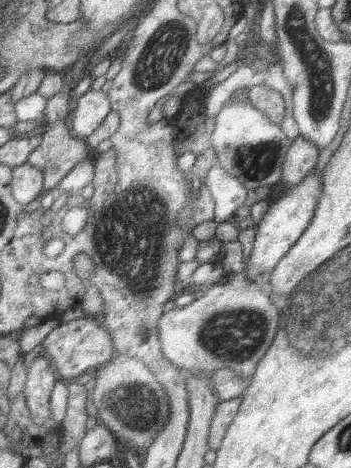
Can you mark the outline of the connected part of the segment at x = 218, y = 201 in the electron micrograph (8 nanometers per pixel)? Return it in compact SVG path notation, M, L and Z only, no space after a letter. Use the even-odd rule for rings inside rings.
M214 164L206 176L206 180L202 180L202 188L208 190L214 198L214 222L222 224L226 222L230 216L234 216L234 210L244 204L246 198L246 188L244 184L234 178L228 170L220 168L218 164Z

